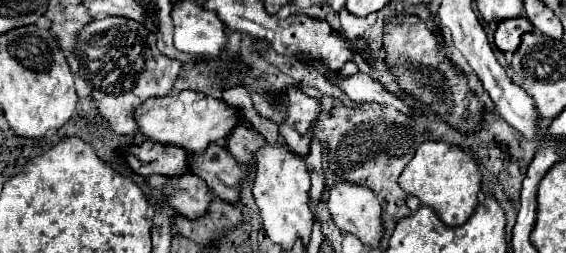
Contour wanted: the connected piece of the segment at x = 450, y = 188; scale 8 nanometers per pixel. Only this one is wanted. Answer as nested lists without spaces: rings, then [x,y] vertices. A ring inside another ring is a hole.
[[[423,142],[413,160],[399,176],[399,186],[421,200],[421,204],[433,208],[447,226],[461,226],[473,214],[477,206],[477,194],[481,188],[481,170],[473,156],[463,148],[447,142]]]

